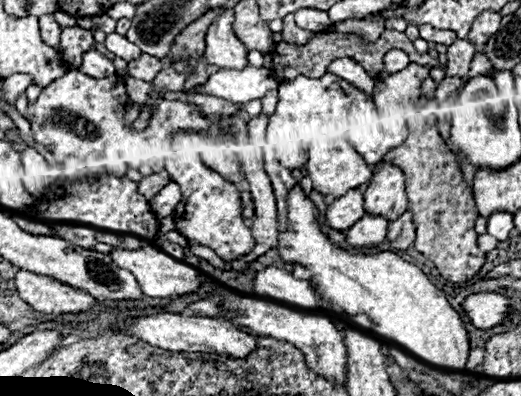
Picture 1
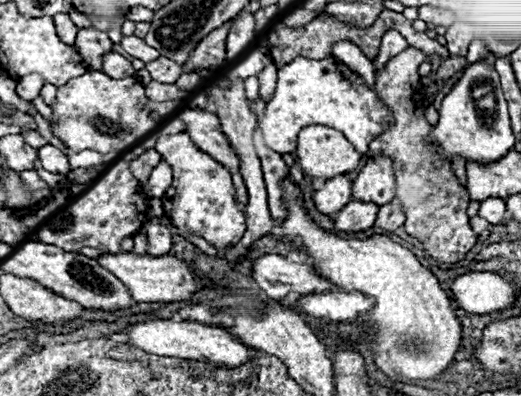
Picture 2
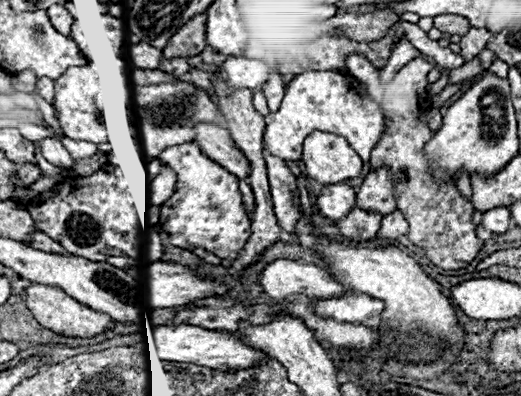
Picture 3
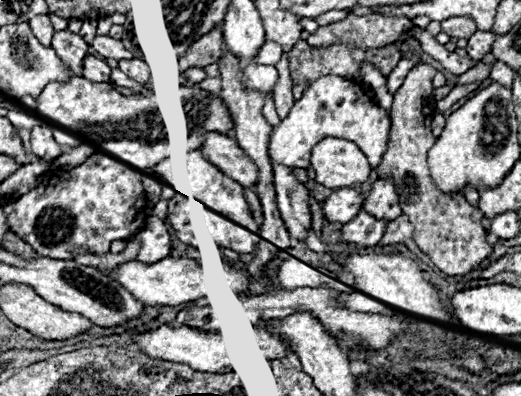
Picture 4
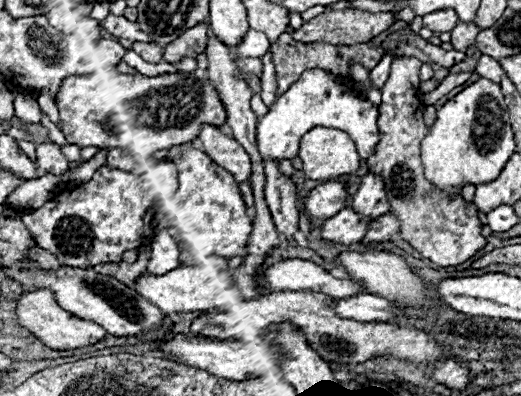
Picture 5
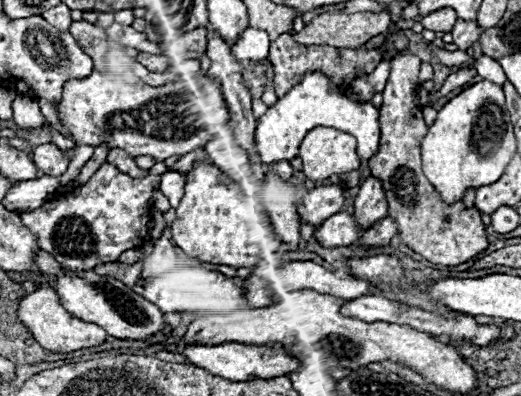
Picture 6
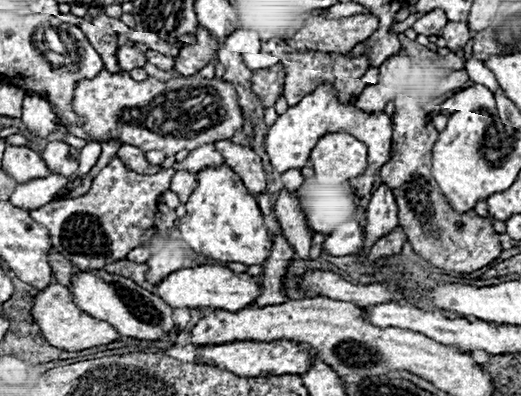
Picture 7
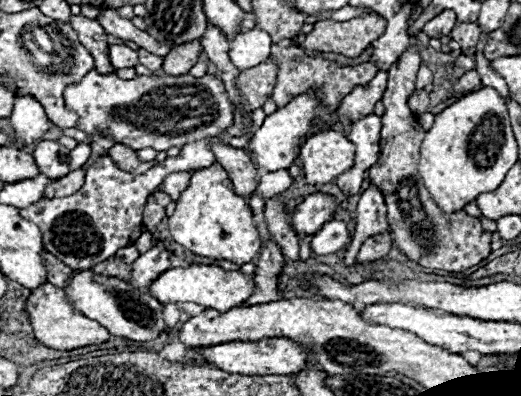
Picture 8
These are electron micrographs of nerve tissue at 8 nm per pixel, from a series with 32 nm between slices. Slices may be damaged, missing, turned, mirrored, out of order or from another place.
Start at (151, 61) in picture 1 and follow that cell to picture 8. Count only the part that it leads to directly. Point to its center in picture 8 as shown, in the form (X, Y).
(151, 62)

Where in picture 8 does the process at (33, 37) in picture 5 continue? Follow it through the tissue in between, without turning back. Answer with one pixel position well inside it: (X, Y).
(29, 53)

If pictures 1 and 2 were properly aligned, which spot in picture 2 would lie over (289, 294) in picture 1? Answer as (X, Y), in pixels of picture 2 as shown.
(283, 276)

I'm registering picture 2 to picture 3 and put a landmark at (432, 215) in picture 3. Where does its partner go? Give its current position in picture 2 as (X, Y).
(428, 208)

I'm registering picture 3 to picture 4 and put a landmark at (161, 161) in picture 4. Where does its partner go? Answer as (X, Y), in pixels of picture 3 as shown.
(169, 149)

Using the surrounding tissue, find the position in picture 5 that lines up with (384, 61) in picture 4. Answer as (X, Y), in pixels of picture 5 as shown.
(369, 54)

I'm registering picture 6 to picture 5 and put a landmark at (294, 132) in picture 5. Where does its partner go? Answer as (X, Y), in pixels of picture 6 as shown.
(295, 132)

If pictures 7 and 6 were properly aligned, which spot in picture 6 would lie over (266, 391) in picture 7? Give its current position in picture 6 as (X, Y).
(257, 394)

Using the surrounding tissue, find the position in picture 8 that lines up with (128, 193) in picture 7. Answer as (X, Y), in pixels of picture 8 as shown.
(117, 191)

